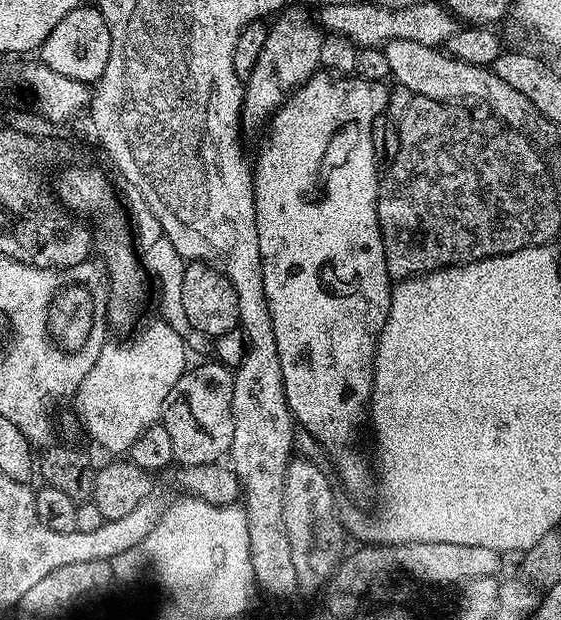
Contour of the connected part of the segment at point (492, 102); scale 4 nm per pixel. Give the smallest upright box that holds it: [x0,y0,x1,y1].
[384,39,542,136]

